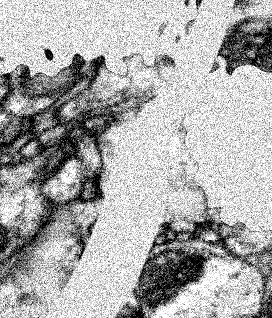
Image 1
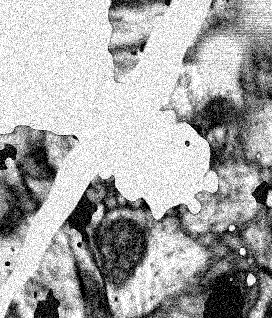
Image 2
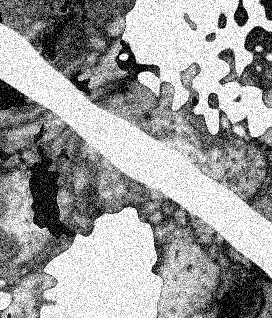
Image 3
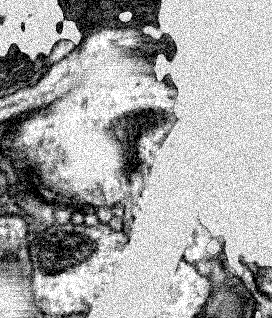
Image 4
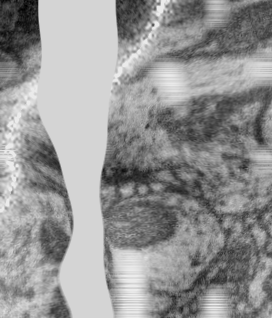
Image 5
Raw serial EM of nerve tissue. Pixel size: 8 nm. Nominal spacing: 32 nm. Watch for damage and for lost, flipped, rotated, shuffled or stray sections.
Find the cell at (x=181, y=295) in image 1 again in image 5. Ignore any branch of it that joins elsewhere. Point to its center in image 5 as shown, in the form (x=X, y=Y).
(x=171, y=244)

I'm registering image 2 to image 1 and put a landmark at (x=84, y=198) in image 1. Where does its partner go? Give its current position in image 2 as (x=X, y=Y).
(x=35, y=176)

